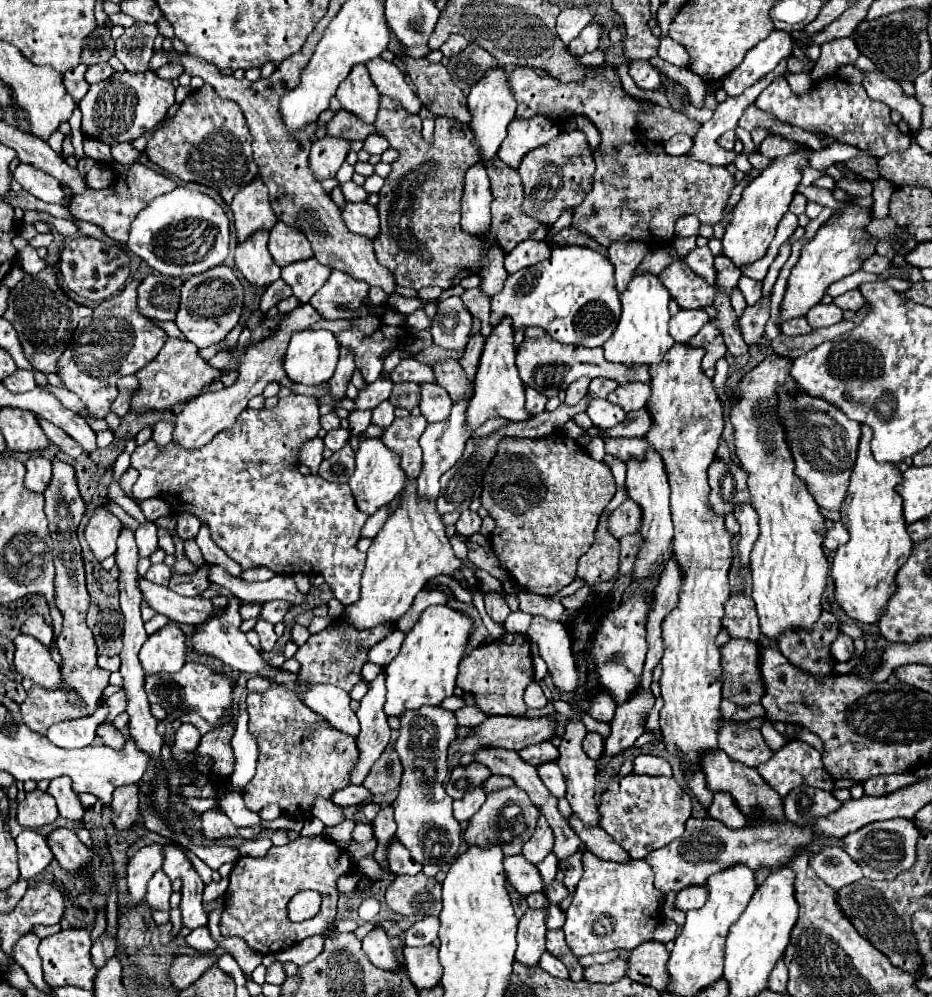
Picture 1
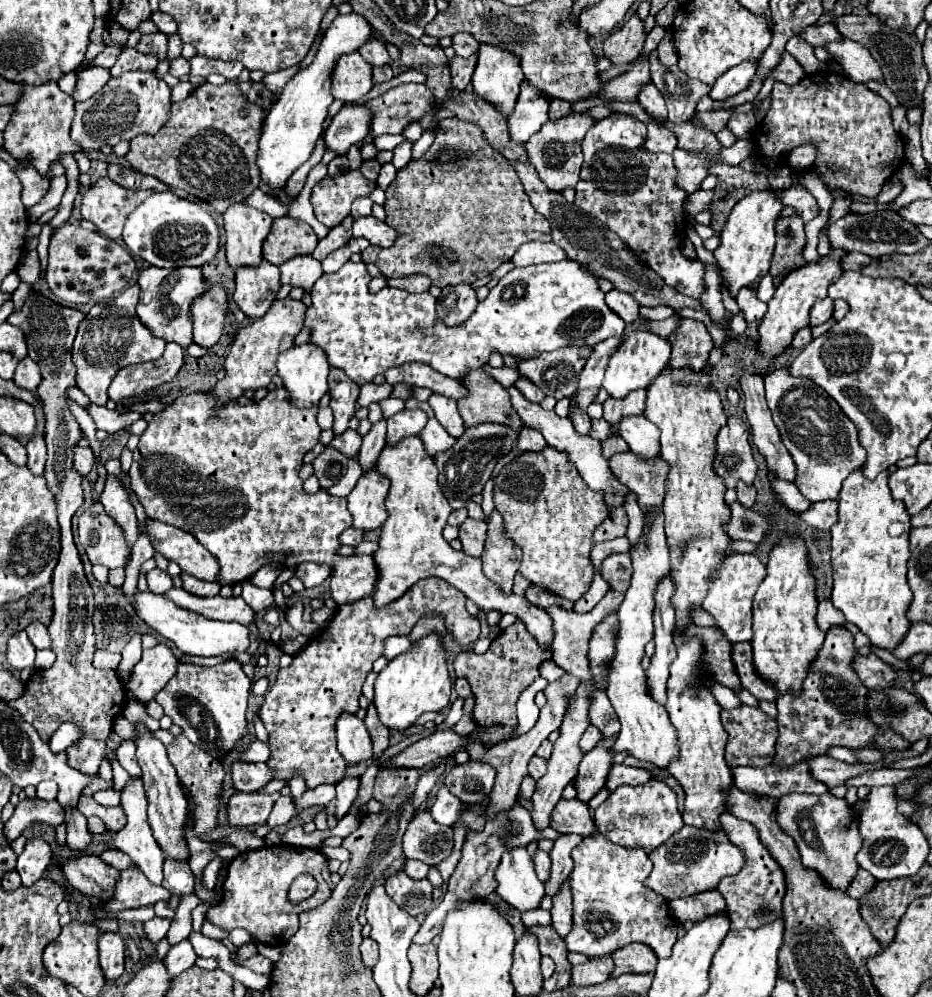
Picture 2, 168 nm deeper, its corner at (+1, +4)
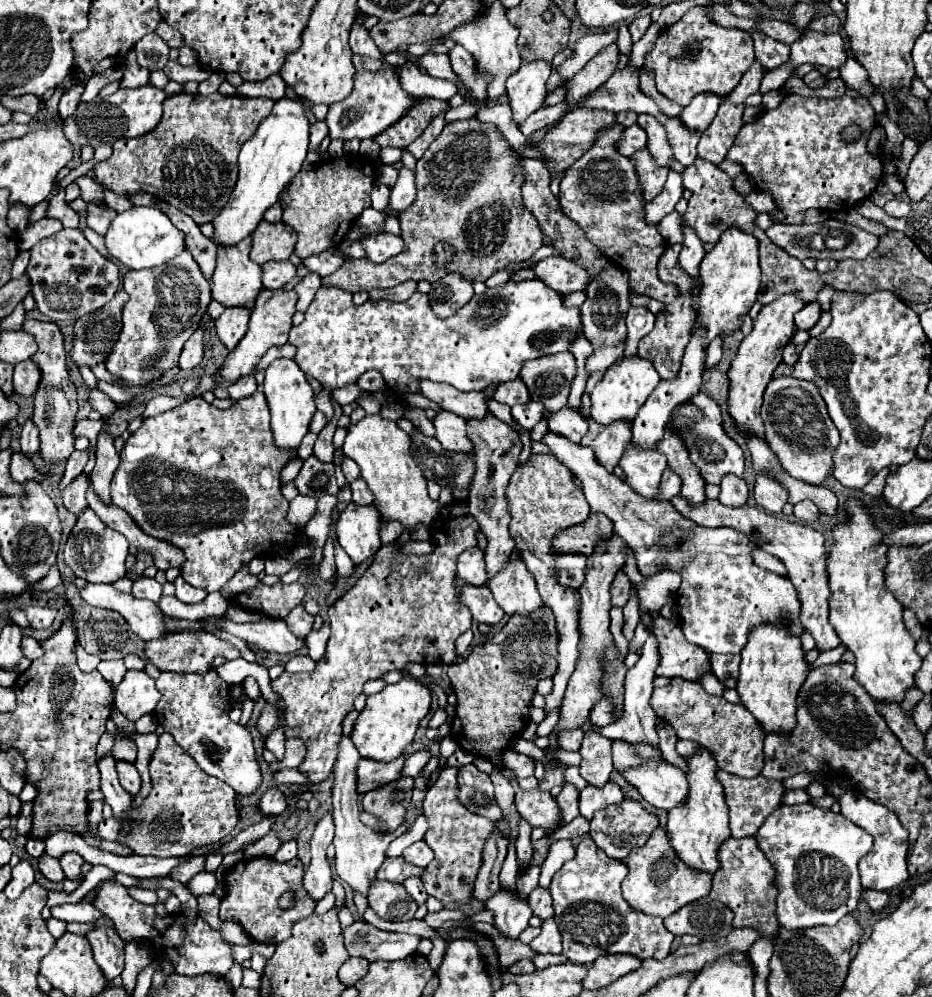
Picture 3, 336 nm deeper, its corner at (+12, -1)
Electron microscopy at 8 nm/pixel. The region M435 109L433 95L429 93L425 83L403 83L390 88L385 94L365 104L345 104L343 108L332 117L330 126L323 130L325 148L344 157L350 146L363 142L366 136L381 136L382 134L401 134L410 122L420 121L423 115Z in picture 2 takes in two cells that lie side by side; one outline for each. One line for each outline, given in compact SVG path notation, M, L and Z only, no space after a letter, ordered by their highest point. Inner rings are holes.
M403 83L390 88L385 94L363 104L371 113L369 135L376 137L382 134L401 134L410 122L420 121L423 115L435 109L433 95L425 83Z
M345 104L343 108L332 117L330 126L323 130L325 148L344 157L350 146L363 142L369 136L371 113L363 104Z

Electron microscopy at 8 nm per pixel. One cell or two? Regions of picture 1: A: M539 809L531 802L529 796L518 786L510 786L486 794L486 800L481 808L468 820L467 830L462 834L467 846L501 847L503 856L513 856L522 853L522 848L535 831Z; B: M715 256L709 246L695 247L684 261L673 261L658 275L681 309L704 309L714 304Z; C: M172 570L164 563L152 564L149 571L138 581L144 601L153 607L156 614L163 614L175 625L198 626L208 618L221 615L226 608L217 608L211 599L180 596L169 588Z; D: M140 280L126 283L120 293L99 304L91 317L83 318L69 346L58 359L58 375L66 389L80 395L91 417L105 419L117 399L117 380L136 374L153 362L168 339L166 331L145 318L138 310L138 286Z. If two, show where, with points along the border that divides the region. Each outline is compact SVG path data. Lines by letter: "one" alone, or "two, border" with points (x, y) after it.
A: one
B: two, border (684, 260), (689, 268), (714, 286)
C: two, border (144, 578), (155, 583), (166, 586)
D: one

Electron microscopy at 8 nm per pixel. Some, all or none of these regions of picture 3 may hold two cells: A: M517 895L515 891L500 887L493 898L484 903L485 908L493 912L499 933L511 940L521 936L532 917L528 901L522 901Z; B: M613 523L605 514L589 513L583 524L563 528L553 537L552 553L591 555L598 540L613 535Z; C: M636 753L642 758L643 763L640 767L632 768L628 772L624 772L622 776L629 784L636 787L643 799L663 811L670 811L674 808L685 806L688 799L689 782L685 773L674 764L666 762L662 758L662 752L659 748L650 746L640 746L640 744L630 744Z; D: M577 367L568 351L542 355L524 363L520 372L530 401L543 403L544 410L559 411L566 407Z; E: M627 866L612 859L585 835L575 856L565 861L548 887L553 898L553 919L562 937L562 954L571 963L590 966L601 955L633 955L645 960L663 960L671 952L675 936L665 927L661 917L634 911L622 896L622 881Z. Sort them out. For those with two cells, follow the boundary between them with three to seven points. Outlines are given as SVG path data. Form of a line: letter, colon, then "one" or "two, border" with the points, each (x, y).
A: one
B: one
C: one
D: one
E: one

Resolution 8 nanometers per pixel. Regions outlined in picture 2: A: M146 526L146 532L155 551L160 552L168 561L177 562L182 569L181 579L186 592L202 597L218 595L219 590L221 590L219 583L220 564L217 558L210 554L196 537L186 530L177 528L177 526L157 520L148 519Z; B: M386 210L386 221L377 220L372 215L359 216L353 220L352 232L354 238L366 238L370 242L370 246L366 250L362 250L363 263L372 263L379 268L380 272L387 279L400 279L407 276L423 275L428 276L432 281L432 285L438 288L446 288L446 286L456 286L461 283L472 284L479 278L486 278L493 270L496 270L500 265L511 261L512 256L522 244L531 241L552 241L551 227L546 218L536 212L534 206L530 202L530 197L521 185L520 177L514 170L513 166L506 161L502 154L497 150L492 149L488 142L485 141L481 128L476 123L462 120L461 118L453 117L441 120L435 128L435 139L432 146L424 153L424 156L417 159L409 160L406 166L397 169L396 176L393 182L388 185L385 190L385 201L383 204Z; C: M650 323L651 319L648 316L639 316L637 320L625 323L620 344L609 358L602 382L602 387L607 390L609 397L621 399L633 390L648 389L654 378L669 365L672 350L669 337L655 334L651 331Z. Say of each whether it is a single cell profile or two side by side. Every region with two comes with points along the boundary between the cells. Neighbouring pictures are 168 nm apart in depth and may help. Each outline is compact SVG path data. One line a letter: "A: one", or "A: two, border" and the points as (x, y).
A: two, border (182, 573), (186, 572), (199, 579), (216, 581), (218, 583)
B: two, border (384, 221), (396, 233), (395, 240), (385, 247), (370, 245)
C: one

